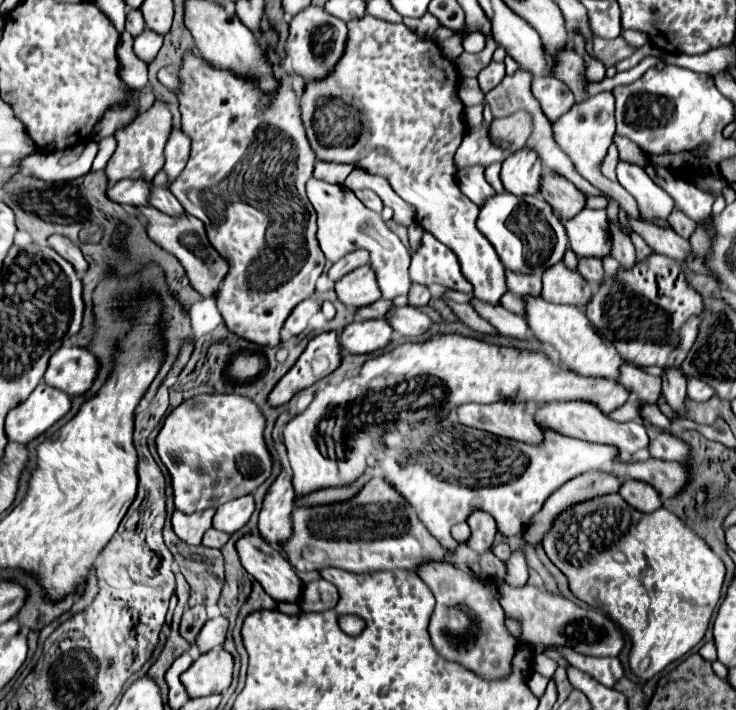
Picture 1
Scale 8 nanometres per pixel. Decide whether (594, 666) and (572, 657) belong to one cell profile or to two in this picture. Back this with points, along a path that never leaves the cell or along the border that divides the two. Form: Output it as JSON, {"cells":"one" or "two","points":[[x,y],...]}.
{"cells":"one","points":[[586,667]]}

